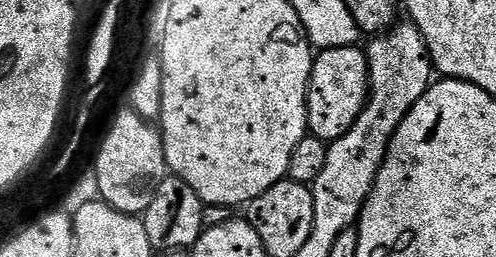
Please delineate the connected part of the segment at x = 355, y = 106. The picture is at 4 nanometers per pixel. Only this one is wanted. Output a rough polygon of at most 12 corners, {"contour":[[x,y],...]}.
{"contour":[[359,46],[315,56],[308,130],[331,141],[368,100]]}

